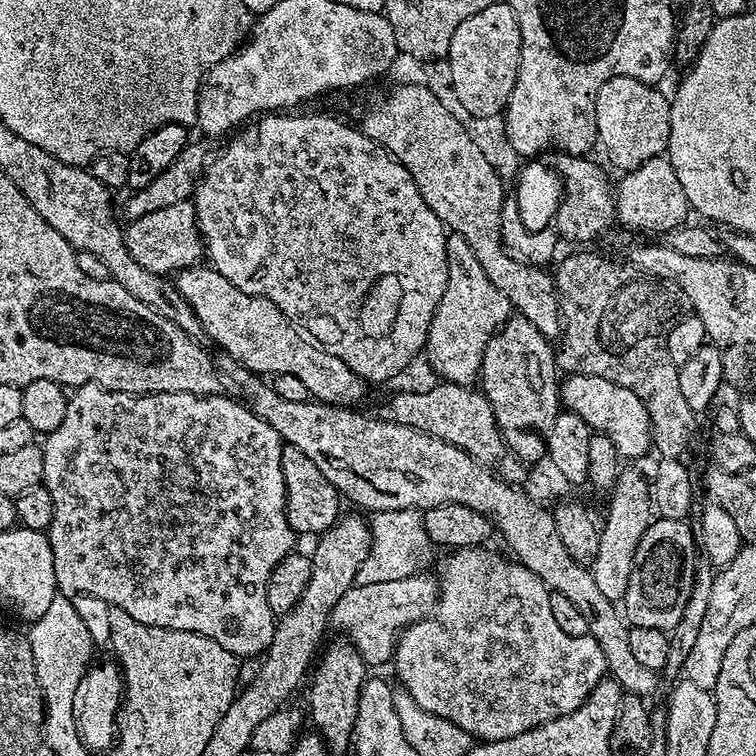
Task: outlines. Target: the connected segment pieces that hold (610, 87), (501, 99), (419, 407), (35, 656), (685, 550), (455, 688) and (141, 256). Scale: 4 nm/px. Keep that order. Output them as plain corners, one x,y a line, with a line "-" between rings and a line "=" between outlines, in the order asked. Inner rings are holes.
612,76
595,92
593,120
597,143
618,171
632,171
667,151
671,103
660,90
629,76
=
497,2
466,18
450,37
446,63
457,102
480,120
487,116
499,117
508,107
520,65
520,27
512,7
506,2
=
436,382
433,388
425,392
396,392
389,398
382,416
402,426
422,430
442,442
450,442
450,446
466,450
466,454
485,466
496,465
506,454
504,435
496,425
490,402
482,391
466,384
=
58,596
50,602
41,616
31,625
32,633
26,636
30,645
30,664
36,674
37,685
42,689
42,696
52,706
58,706
63,700
76,700
76,690
70,696
63,696
76,682
80,672
80,659
87,645
84,627
77,623
77,613
69,599
-
32,643
32,644
31,644
=
656,518
642,534
633,554
629,585
622,601
623,611
633,625
650,626
654,630
668,632
682,618
693,582
692,555
698,552
693,529
691,532
687,526
683,520
=
488,546
457,548
445,555
448,557
441,562
440,572
438,571
440,595
432,615
416,624
409,624
400,633
394,653
396,676
400,679
398,680
399,687
408,691
410,698
414,698
414,702
418,706
422,706
422,710
426,710
430,714
438,714
438,718
446,718
446,722
454,722
462,731
467,732
469,737
480,742
514,738
514,734
522,734
526,730
536,728
539,724
545,724
547,720
553,720
578,710
580,703
592,693
596,683
605,679
606,673
609,671
606,658
602,654
602,646
598,646
596,639
590,635
585,640
579,640
577,636
568,640
570,634
556,636
556,644
552,644
552,660
556,660
556,664
540,664
540,660
536,660
536,644
524,644
524,632
520,632
520,644
500,644
500,640
504,640
504,636
500,636
500,632
504,632
504,624
508,624
508,620
500,620
500,616
496,616
496,604
492,604
492,596
508,596
508,600
516,600
516,604
508,604
508,616
512,616
512,612
516,612
516,616
528,616
528,608
532,608
532,612
536,612
536,592
532,592
532,600
528,600
528,580
524,580
524,569
527,567
524,564
512,558
503,560
498,553
491,552
490,549
491,547
=
189,199
133,219
124,228
124,245
128,247
128,253
134,258
134,262
138,262
138,266
161,274
179,274
185,268
197,267
205,255
196,226
194,205

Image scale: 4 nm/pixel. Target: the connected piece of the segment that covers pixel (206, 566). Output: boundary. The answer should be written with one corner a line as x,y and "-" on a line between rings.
86,384
75,389
68,401
66,418
62,418
62,426
58,426
58,430
47,433
45,440
48,441
43,441
42,444
44,450
44,478
42,484
43,487
47,488
52,499
52,521
48,523
46,535
54,560
56,586
61,593
90,594
94,598
106,601
113,609
120,609
126,614
130,614
130,618
134,618
134,622
142,622
146,626
158,626
159,628
169,628
170,630
197,632
214,642
218,642
218,646
222,646
222,650
230,650
230,654
234,654
238,658
256,655
256,657
259,657
261,654
267,652
270,642
274,638
277,621
277,617
273,616
270,610
270,602
266,602
268,579
274,570
274,566
278,566
278,562
282,562
282,558
289,556
297,547
296,540
298,540
297,533
293,532
292,527
288,525
286,510
284,509
286,506
286,486
282,478
282,450
285,445
281,441
278,430
274,430
274,426
270,426
265,420
258,418
239,399
236,399
237,401
231,400
228,396
220,395
199,396
198,394
190,394
189,392
133,394
130,392
112,392
108,388
100,387
99,384

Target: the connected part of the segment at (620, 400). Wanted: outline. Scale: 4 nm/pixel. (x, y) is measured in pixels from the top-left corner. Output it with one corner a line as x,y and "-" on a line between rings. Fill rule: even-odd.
573,372
563,377
559,394
561,405
578,414
582,422
592,427
593,433
610,438
622,458
644,456
650,452
653,447
650,418
642,398
638,398
634,390
626,390
626,386
618,386
618,382
610,382
601,376

